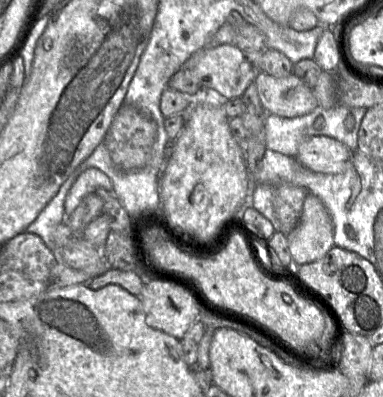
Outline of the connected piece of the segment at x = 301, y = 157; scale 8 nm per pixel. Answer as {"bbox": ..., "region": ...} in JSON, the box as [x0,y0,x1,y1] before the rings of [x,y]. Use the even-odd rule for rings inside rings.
{"bbox":[296,135,352,174],"region":[[[320,135],[303,141],[298,148],[296,158],[311,171],[338,174],[345,169],[352,153],[340,141]]]}

